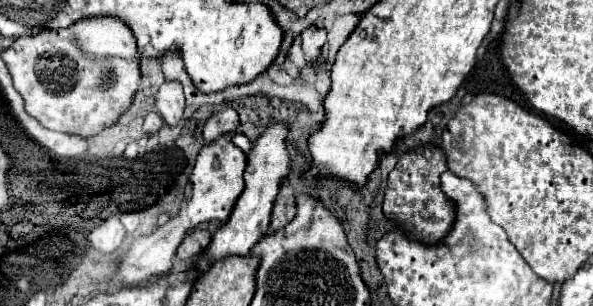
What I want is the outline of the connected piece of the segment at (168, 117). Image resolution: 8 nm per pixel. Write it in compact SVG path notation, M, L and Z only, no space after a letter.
M164 84L156 94L156 108L168 126L178 126L184 120L184 94L180 84Z

